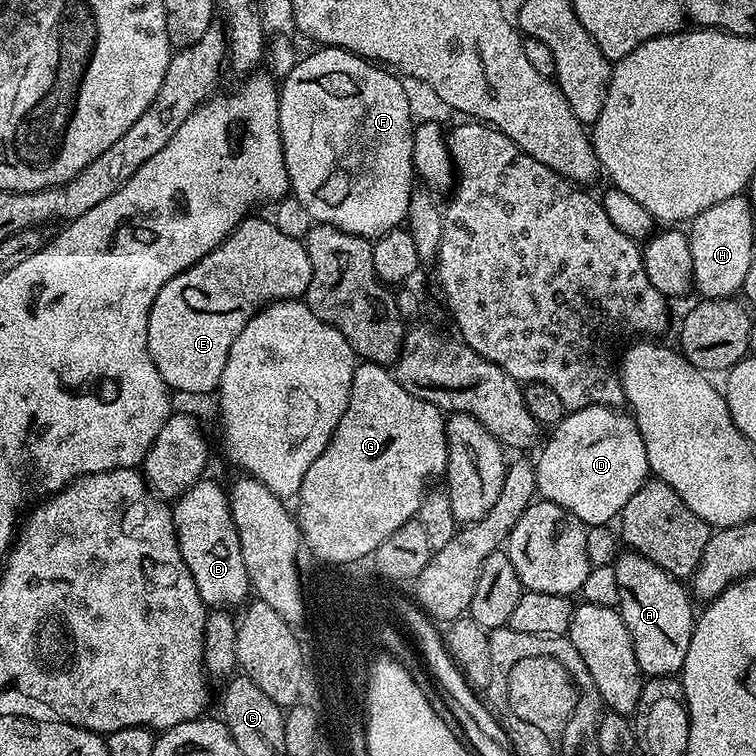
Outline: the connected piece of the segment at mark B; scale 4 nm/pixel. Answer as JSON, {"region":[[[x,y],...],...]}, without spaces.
{"region":[[[202,478],[197,484],[190,486],[171,505],[172,521],[176,527],[180,553],[194,578],[194,586],[198,586],[202,602],[212,610],[232,610],[235,609],[235,604],[243,605],[249,599],[250,581],[246,574],[246,566],[242,562],[242,546],[238,542],[238,530],[234,526],[232,507],[228,505],[225,485],[215,484],[208,479]]]}

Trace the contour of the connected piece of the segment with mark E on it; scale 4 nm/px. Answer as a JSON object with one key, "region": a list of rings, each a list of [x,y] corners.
{"region":[[[256,215],[245,216],[240,225],[218,247],[210,250],[210,254],[203,256],[194,266],[182,270],[182,274],[170,278],[170,282],[166,282],[166,286],[162,286],[162,290],[158,290],[158,298],[154,298],[154,306],[150,306],[148,329],[146,330],[150,358],[154,362],[158,374],[162,374],[162,378],[168,383],[169,389],[173,393],[189,392],[192,396],[200,396],[203,392],[215,393],[220,387],[222,370],[226,370],[226,358],[230,358],[230,346],[234,346],[234,338],[238,338],[238,334],[242,334],[246,322],[250,322],[250,318],[256,315],[261,308],[267,308],[268,305],[274,304],[278,300],[298,300],[307,293],[310,286],[310,258],[307,250],[304,249],[304,241],[290,238],[290,234],[282,234],[282,230],[271,219],[263,220],[262,217]]]}

